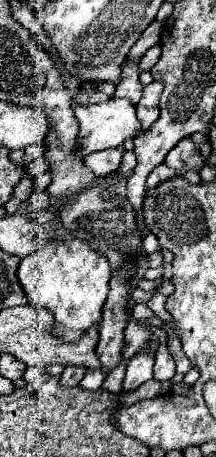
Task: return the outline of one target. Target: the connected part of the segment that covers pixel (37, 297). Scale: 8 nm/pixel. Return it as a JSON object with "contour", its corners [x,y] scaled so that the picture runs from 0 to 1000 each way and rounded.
{"contour":[[[255,519],[236,532],[208,527],[181,549],[97,567],[79,606],[144,667],[218,676],[255,694],[236,720],[245,737],[301,751],[347,751],[468,702],[477,667],[505,646],[514,589],[486,562],[468,562],[468,554],[431,554],[394,527],[356,527],[347,519]]]}

